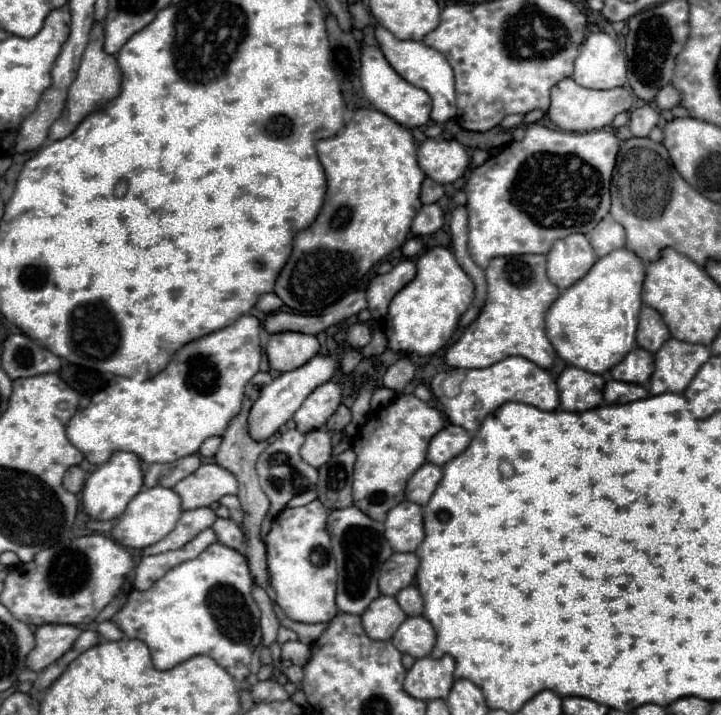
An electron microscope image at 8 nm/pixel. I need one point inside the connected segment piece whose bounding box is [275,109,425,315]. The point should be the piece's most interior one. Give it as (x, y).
(373, 180)

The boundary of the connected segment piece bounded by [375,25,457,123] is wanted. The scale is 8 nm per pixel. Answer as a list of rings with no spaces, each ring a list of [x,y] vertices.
[[[377,25],[375,29],[375,37],[379,41],[379,47],[385,55],[385,59],[391,63],[391,67],[411,85],[421,87],[429,93],[431,101],[433,101],[433,109],[431,109],[431,119],[435,123],[445,123],[449,119],[455,117],[457,107],[455,107],[455,85],[453,85],[453,69],[449,65],[449,61],[445,59],[445,55],[441,55],[437,49],[427,47],[421,41],[401,41],[397,39],[393,33],[389,33],[385,27]]]

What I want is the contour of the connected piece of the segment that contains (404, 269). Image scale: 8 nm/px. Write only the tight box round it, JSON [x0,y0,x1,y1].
[367,261,417,321]

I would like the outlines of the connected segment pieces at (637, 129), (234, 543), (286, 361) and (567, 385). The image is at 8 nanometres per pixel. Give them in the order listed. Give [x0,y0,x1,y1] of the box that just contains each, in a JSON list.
[[629,105,659,137],[213,519,243,551],[265,331,319,373],[557,367,605,411]]

